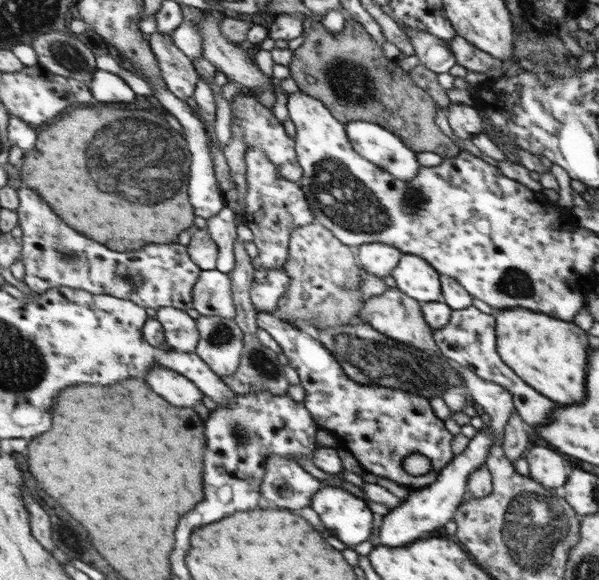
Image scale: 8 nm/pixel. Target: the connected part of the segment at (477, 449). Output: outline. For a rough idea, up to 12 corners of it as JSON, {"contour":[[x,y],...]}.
{"contour":[[485,425],[432,485],[384,517],[382,545],[402,547],[453,521],[469,477],[496,444]]}

